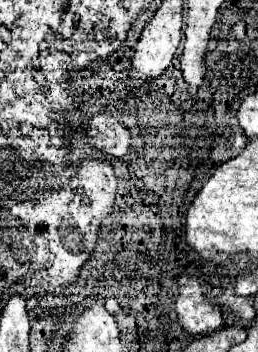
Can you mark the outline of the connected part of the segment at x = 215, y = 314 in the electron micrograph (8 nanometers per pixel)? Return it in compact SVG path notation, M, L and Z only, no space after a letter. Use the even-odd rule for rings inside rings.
M182 274L178 278L180 296L176 300L176 314L186 332L204 336L218 330L224 322L222 308L212 304L204 294L196 274Z

